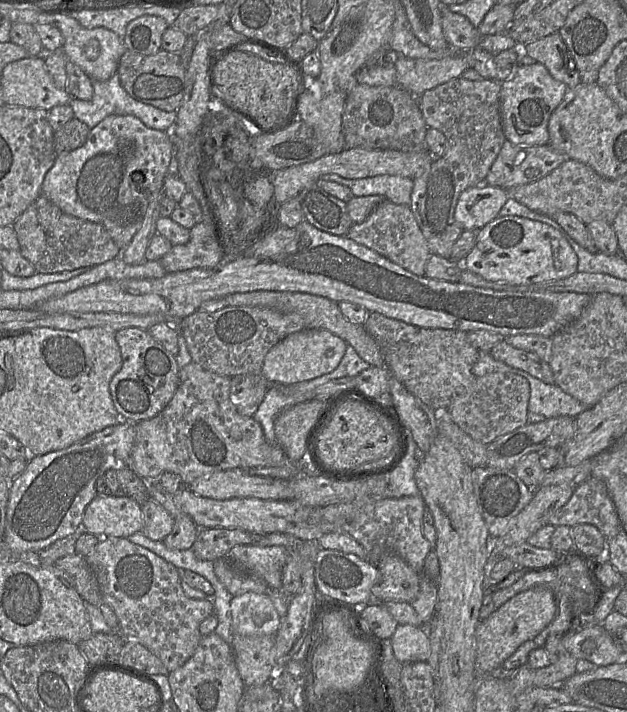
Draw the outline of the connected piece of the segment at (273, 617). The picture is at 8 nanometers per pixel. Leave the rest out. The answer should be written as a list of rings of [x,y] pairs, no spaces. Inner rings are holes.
[[[246,592],[231,600],[233,635],[275,635],[282,617],[266,593]]]

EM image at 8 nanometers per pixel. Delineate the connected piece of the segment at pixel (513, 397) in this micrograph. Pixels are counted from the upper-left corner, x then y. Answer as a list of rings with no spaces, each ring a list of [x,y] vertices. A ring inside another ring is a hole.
[[[496,372],[476,377],[465,396],[454,401],[447,409],[447,417],[474,440],[485,445],[497,437],[526,425],[530,398],[529,382],[522,376]]]

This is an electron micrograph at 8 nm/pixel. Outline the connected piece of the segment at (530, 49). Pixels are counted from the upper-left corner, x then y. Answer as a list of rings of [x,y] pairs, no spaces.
[[[558,32],[528,43],[525,46],[520,46],[520,48],[522,49],[525,57],[529,57],[535,62],[544,65],[552,77],[566,84],[568,89],[576,87],[580,84],[579,71],[576,68],[575,62],[570,55],[567,46]]]

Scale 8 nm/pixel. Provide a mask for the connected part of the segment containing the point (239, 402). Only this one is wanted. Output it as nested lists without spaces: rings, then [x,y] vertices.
[[[261,373],[237,375],[231,378],[230,400],[239,414],[252,417],[270,385]]]

